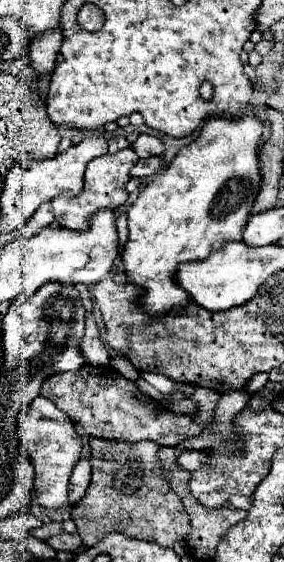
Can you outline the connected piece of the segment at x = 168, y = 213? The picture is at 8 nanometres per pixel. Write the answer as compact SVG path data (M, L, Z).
M256 112L246 116L214 116L198 138L184 146L168 168L154 176L128 208L130 240L122 250L128 282L146 290L140 304L150 314L164 314L190 304L188 294L176 286L174 272L180 262L210 256L224 242L240 242L252 204L258 196L262 174L258 148L264 124Z

